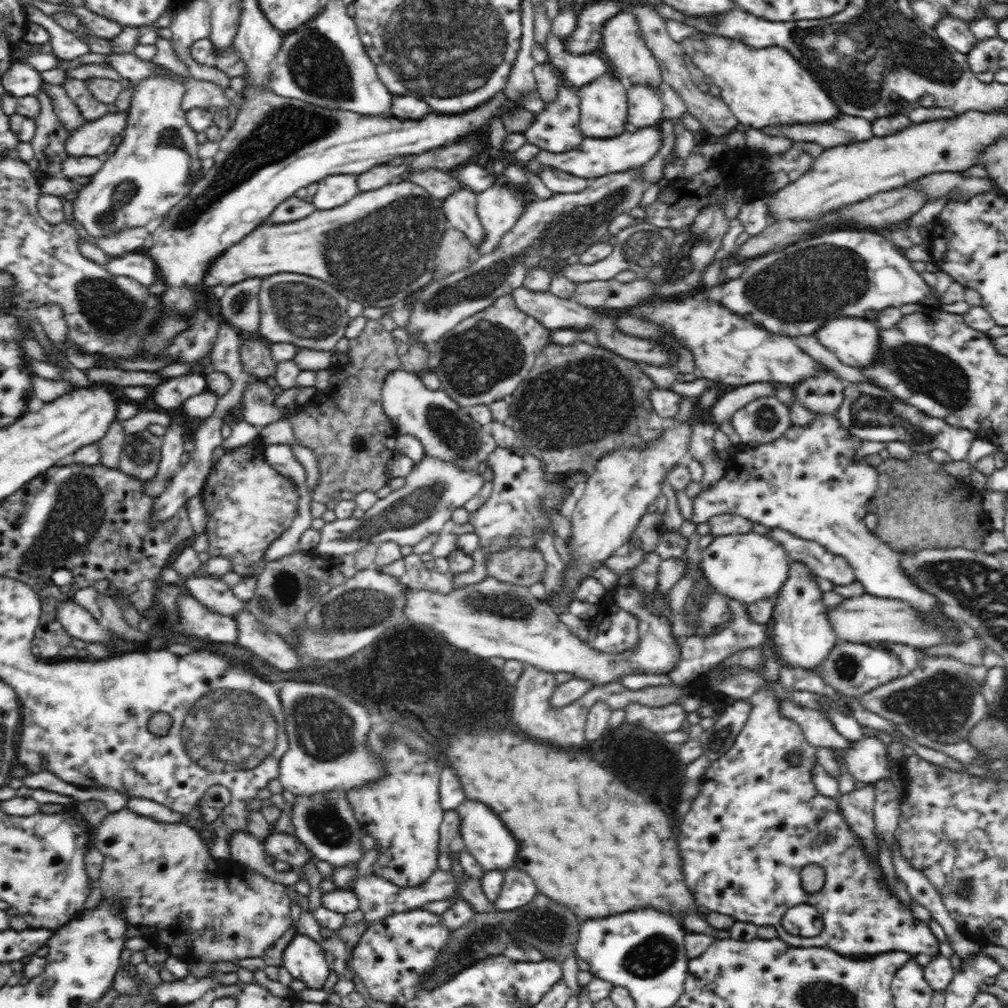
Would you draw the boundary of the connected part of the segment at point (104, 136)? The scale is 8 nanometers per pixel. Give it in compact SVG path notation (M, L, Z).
M126 111L90 121L66 138L66 154L72 157L105 157L113 149L112 138L122 136L126 126Z

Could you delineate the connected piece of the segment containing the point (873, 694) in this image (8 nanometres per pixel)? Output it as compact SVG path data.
M942 651L937 656L925 656L918 659L916 668L909 675L902 674L886 684L882 684L870 692L857 696L864 710L878 714L886 718L890 723L906 724L915 734L926 734L932 742L942 744L958 744L968 739L968 732L988 715L988 703L982 695L984 678L986 678L987 667L966 664L951 653Z

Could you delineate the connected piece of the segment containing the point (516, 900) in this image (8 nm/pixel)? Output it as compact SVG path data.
M522 870L503 871L503 883L500 894L495 900L495 908L500 911L511 911L529 902L538 894L532 878Z

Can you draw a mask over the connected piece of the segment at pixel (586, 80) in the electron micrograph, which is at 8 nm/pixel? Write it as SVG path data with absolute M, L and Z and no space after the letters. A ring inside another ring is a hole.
M554 33L548 35L546 53L555 68L558 68L573 86L586 86L601 74L614 72L601 53L572 55L564 46L563 41L558 40Z

